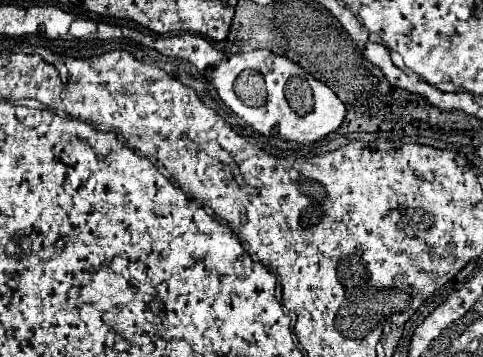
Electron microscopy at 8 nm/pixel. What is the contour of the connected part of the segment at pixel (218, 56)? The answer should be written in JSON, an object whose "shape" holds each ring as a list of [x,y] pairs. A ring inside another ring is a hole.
{"shape":[[[98,22],[98,30],[96,30],[98,38],[132,38],[136,42],[142,42],[148,48],[158,50],[164,56],[172,56],[172,58],[182,58],[182,60],[190,60],[200,74],[204,74],[214,88],[218,90],[222,102],[236,112],[240,118],[244,118],[256,132],[270,136],[272,130],[276,128],[278,134],[286,140],[292,140],[296,144],[310,144],[316,142],[320,138],[324,138],[326,134],[334,132],[346,114],[344,104],[340,102],[340,98],[322,82],[318,82],[316,78],[312,78],[310,74],[304,72],[304,68],[300,68],[296,62],[288,60],[286,56],[274,54],[270,50],[252,50],[252,52],[244,52],[244,54],[224,54],[212,48],[212,44],[196,34],[190,32],[182,32],[182,34],[174,34],[172,38],[164,38],[164,36],[150,36],[150,34],[142,34],[134,28],[128,26],[116,26],[116,24],[106,24],[106,22]],[[290,76],[306,76],[312,92],[314,92],[314,110],[306,116],[298,116],[284,98],[284,84]]]}

